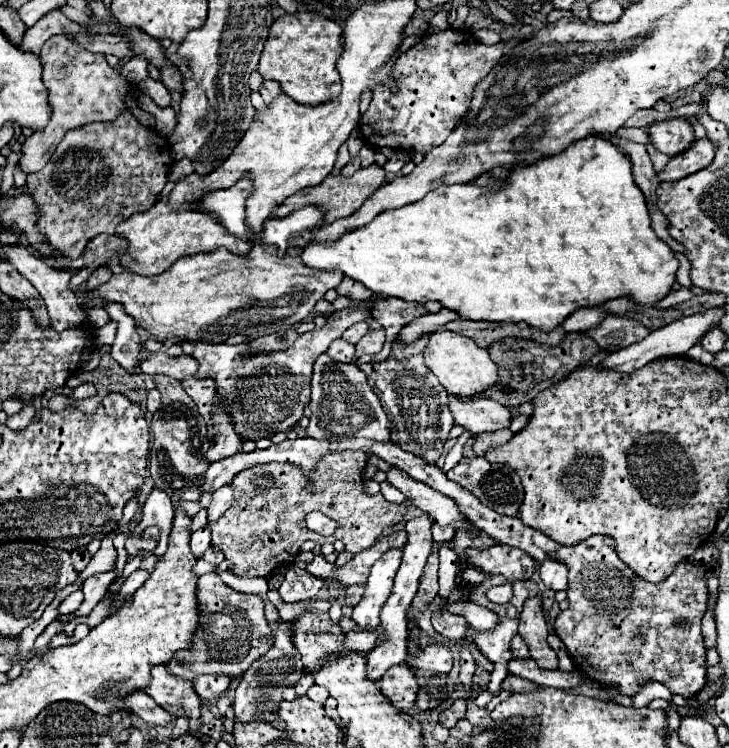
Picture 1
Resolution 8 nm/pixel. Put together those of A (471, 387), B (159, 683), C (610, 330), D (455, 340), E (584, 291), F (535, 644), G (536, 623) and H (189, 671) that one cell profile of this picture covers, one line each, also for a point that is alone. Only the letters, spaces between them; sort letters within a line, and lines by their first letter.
A D
B
C
E
F G
H

